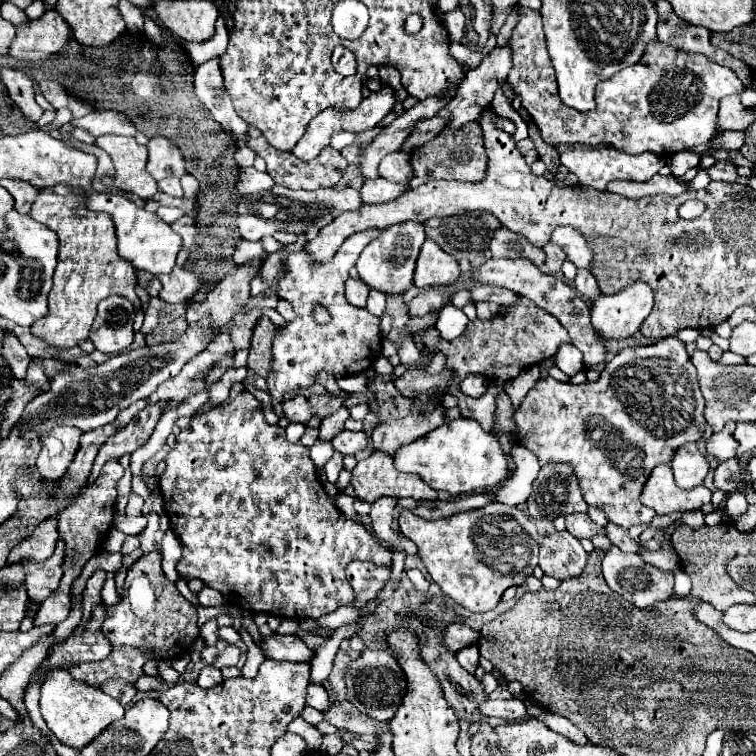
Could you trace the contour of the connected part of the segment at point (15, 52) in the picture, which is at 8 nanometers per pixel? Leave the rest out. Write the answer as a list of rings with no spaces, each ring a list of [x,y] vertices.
[[[51,9],[41,19],[27,21],[17,27],[17,35],[9,47],[9,55],[27,61],[47,59],[49,55],[63,49],[69,39],[69,33],[71,27],[55,9]]]

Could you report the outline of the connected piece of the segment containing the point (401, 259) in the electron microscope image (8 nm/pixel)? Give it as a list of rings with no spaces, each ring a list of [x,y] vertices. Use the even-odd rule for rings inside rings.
[[[395,223],[393,227],[383,229],[381,235],[363,249],[357,261],[359,277],[369,287],[379,289],[383,293],[405,293],[413,285],[413,269],[423,241],[425,241],[423,223]]]

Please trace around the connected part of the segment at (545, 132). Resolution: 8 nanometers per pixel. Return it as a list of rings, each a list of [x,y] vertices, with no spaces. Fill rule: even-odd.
[[[521,7],[521,19],[517,27],[513,29],[513,35],[509,39],[511,51],[513,51],[513,67],[507,77],[507,81],[513,85],[513,89],[521,95],[523,107],[529,111],[533,121],[537,123],[543,139],[557,147],[557,145],[573,145],[573,143],[587,143],[587,145],[611,145],[627,153],[643,153],[651,151],[661,157],[685,151],[693,145],[709,143],[717,135],[719,127],[719,101],[725,95],[743,95],[747,91],[747,85],[733,73],[729,67],[721,67],[707,59],[705,55],[691,55],[673,47],[667,47],[659,41],[649,43],[645,49],[645,55],[639,63],[629,65],[617,71],[613,77],[598,83],[595,89],[595,101],[597,107],[594,110],[581,113],[577,109],[565,107],[557,95],[557,81],[555,71],[545,47],[545,35],[541,27],[541,13]],[[641,65],[647,67],[647,73],[641,69]]]

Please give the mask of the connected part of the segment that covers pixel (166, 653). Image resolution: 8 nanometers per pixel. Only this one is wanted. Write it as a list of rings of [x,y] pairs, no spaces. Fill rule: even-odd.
[[[157,551],[153,553],[147,553],[147,555],[141,555],[129,569],[127,569],[127,579],[125,579],[125,589],[123,589],[123,595],[119,599],[119,603],[115,603],[113,607],[105,607],[107,615],[105,615],[105,621],[103,621],[103,635],[109,639],[111,643],[111,655],[99,663],[77,663],[77,667],[69,667],[69,675],[73,675],[73,679],[77,681],[83,681],[83,683],[89,683],[91,687],[97,687],[101,689],[101,685],[107,681],[107,679],[121,679],[129,685],[135,685],[137,679],[143,673],[143,665],[151,659],[157,659],[157,661],[169,661],[169,659],[175,659],[179,653],[185,653],[195,637],[199,635],[199,625],[197,625],[197,609],[177,591],[175,583],[171,583],[163,569],[161,569],[161,555]]]

